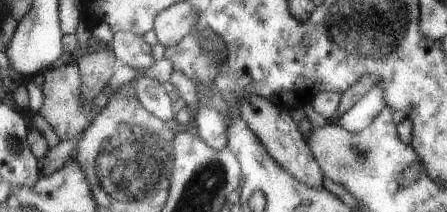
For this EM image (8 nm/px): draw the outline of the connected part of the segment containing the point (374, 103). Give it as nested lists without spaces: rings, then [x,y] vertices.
[[[375,84],[359,102],[355,102],[345,114],[337,118],[336,124],[345,131],[359,132],[375,118],[375,114],[381,112],[381,108],[381,86]]]

